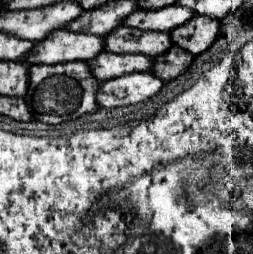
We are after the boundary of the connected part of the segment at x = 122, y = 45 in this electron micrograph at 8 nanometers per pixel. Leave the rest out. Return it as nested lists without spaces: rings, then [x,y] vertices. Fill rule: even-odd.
[[[120,26],[112,36],[104,38],[104,50],[114,52],[114,54],[126,54],[126,52],[136,52],[144,56],[162,56],[172,48],[172,40],[166,32],[142,32],[138,28],[130,26]]]

